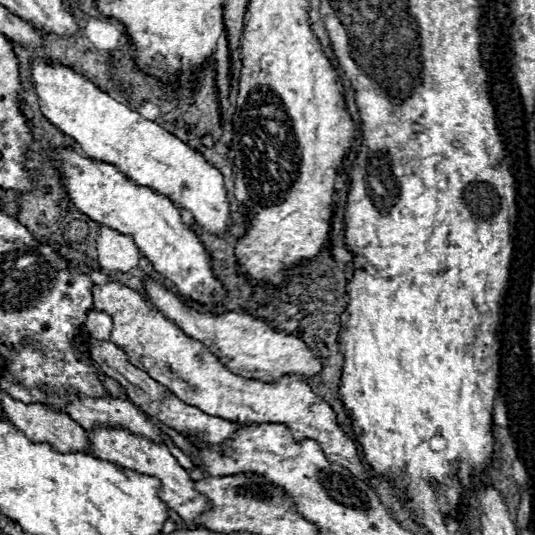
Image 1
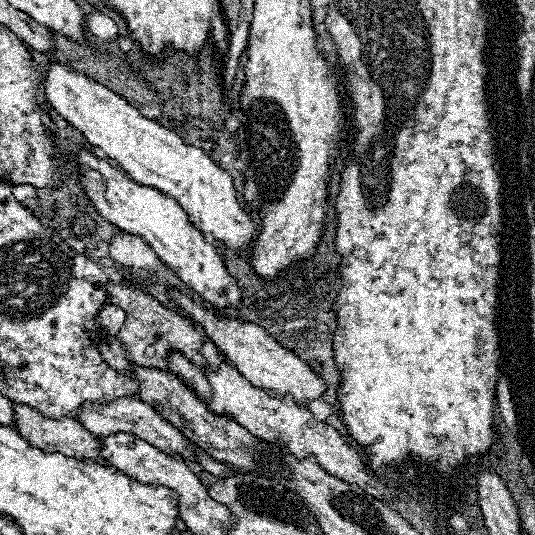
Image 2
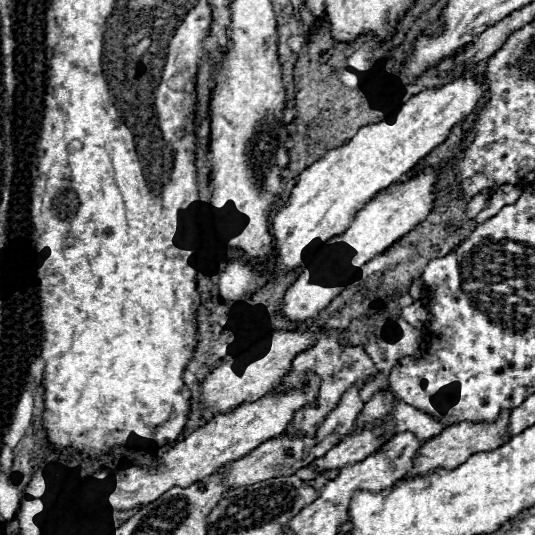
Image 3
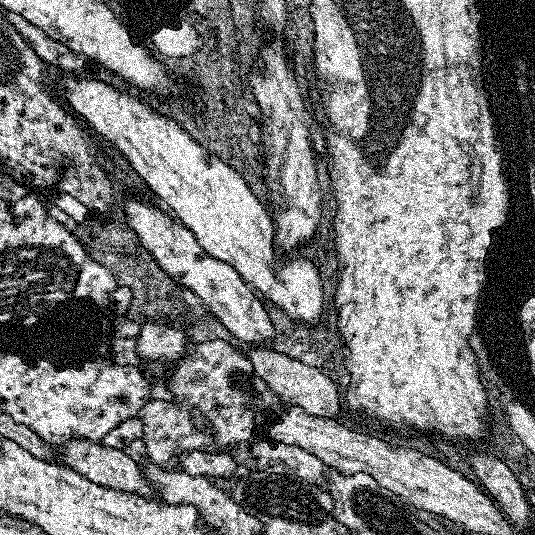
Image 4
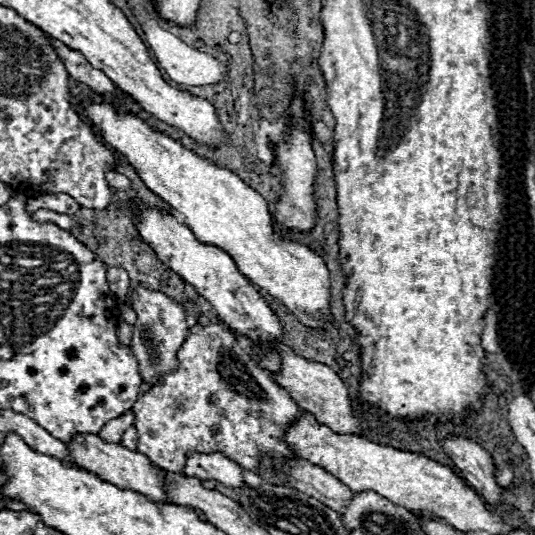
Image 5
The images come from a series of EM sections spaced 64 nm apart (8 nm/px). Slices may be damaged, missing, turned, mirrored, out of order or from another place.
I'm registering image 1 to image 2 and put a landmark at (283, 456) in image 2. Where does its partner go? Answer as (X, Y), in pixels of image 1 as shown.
(283, 445)

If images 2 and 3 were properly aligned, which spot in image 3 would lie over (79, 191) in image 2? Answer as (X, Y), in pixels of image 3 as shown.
(455, 191)

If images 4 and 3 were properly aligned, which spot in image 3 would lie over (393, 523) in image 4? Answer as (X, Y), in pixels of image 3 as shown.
(146, 533)

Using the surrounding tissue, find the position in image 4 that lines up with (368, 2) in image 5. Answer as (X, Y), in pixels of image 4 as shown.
(355, 5)

